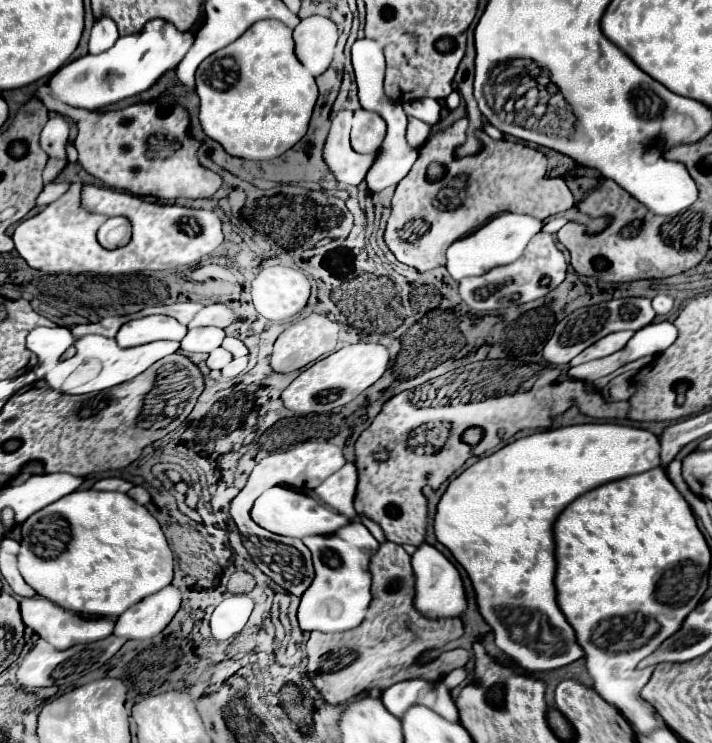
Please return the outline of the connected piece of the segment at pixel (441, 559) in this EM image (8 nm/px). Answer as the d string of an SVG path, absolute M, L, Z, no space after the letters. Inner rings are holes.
M422 543L410 557L414 571L414 607L428 619L462 619L468 607L458 569L432 545Z

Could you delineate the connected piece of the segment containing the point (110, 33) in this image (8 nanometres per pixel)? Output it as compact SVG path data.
M112 19L96 21L92 27L92 35L90 35L90 53L98 55L98 53L108 51L116 39L118 39L118 29L112 23Z

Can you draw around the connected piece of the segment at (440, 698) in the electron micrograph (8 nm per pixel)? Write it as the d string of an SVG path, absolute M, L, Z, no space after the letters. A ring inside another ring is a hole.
M410 679L396 683L382 693L382 703L396 717L402 717L402 713L412 705L426 705L446 721L456 721L458 717L450 689L442 681L438 681L436 685L426 679Z

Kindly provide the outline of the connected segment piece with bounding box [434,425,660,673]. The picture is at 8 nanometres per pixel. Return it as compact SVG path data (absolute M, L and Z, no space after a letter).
M570 425L516 439L496 453L478 459L450 481L436 505L434 535L472 579L480 613L492 627L496 645L522 669L530 673L552 671L584 657L572 625L556 603L552 537L556 517L582 493L608 481L644 473L656 465L660 465L660 441L652 431L630 425Z

